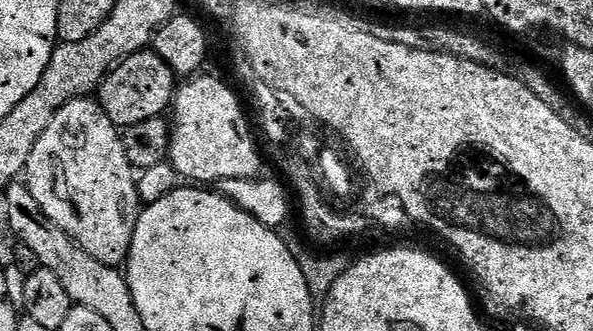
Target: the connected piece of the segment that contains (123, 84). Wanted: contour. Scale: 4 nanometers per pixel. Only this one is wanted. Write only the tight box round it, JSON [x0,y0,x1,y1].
[97,50,177,130]

